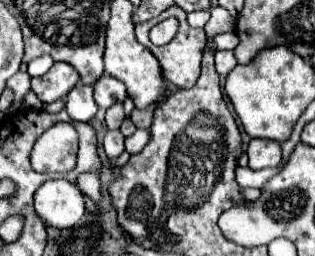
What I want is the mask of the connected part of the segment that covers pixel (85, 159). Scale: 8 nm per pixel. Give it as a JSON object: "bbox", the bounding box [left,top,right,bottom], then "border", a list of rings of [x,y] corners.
{"bbox":[66,123,101,185],"border":[[[81,123],[81,127],[77,127],[79,136],[77,167],[75,171],[66,174],[66,179],[77,185],[77,177],[81,173],[99,173],[101,171],[101,159],[97,155],[97,135],[93,125],[89,123]]]}

